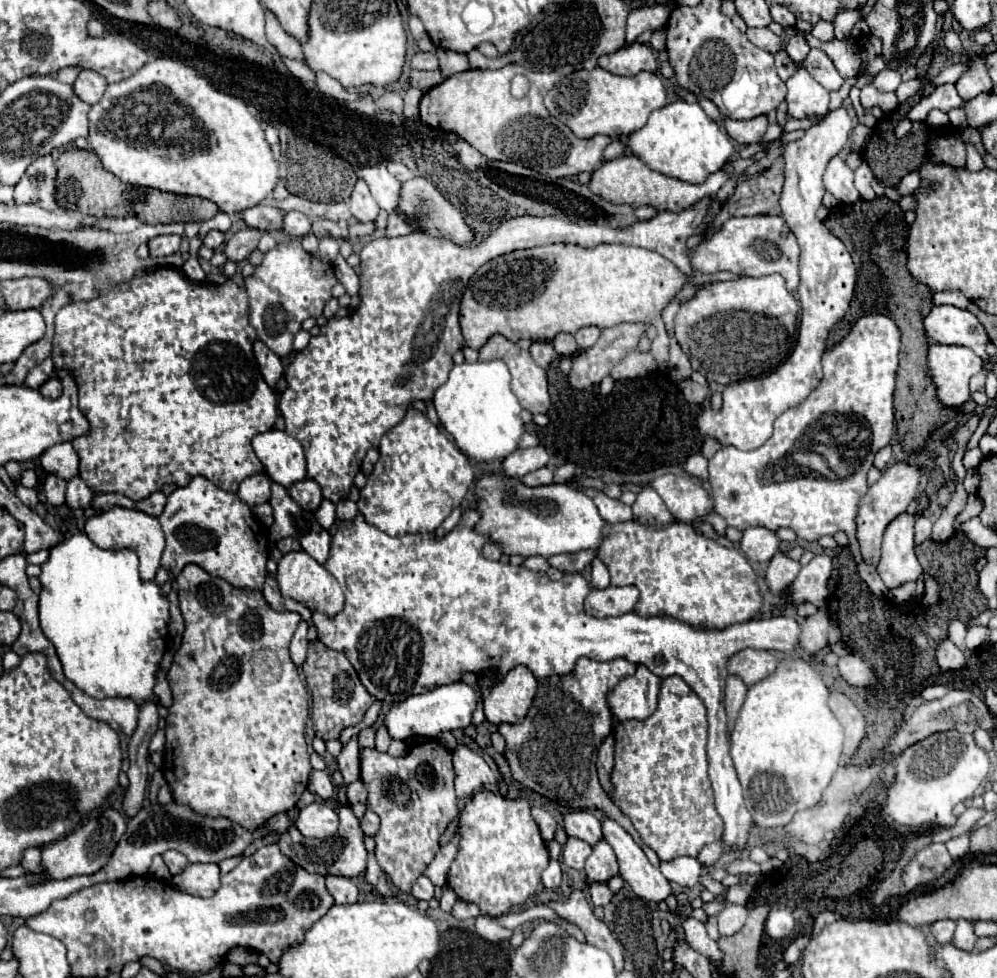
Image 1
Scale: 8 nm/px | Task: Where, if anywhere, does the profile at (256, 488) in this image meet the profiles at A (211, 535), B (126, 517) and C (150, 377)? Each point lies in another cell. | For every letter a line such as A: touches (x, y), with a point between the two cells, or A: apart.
A: touches (242, 500)
B: apart
C: touches (248, 477)

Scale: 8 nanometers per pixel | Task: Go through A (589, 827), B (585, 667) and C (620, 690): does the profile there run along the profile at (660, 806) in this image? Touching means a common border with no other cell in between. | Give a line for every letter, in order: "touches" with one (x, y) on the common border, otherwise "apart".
A: apart
B: touches (635, 828)
C: touches (648, 715)

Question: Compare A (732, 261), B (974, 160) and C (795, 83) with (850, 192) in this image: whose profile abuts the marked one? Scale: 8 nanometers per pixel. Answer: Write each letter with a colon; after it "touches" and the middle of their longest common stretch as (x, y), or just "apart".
A: apart
B: apart
C: apart

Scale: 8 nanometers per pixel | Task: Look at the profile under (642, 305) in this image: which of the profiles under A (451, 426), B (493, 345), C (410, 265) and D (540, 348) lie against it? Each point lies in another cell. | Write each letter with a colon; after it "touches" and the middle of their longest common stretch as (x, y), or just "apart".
A: touches (471, 348)
B: touches (501, 335)
C: touches (554, 243)
D: touches (540, 340)

